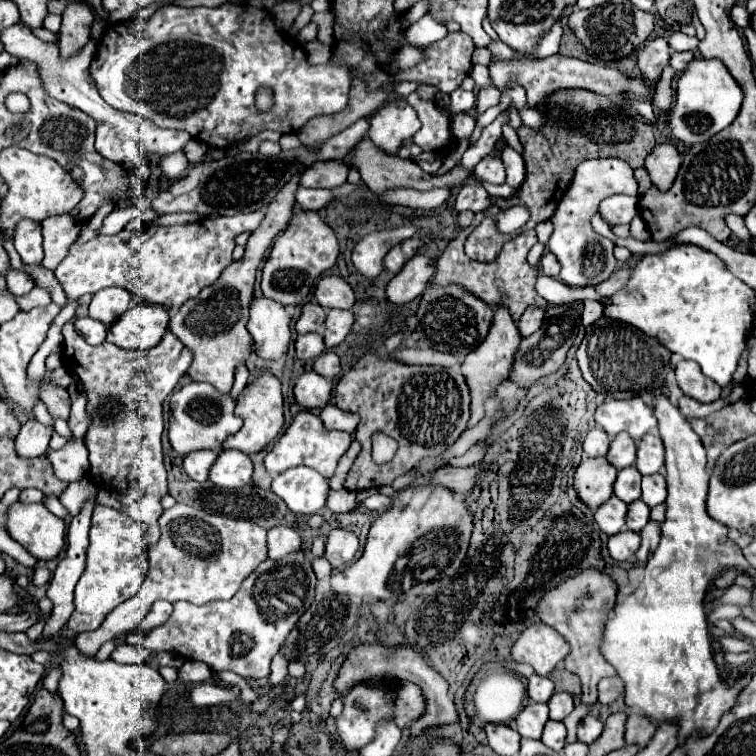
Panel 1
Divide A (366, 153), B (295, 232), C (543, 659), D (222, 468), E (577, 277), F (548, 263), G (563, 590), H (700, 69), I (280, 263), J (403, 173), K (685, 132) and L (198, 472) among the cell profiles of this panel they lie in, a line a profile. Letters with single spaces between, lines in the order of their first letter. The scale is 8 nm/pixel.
A J
B I
C
D
E
F
G
H K
L

